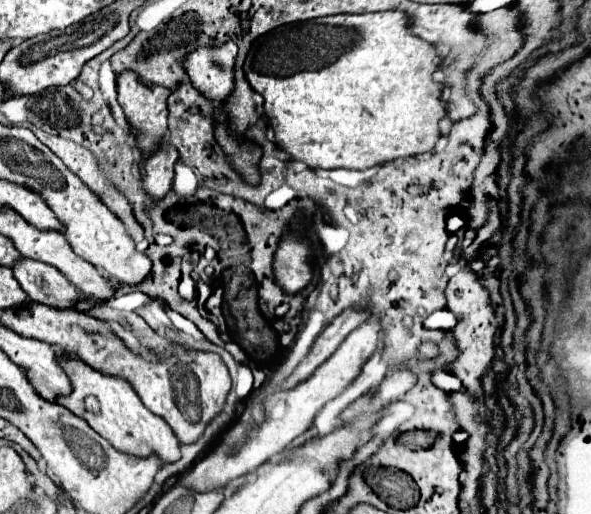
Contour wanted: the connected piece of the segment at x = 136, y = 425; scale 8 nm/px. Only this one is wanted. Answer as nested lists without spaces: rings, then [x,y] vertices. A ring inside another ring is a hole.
[[[76,357],[60,361],[60,365],[66,371],[66,375],[70,377],[70,383],[74,387],[74,391],[66,399],[58,399],[60,405],[68,407],[74,415],[82,417],[98,435],[102,435],[106,441],[110,441],[110,445],[114,449],[118,449],[126,455],[134,455],[134,457],[156,455],[160,459],[160,463],[176,463],[180,459],[180,445],[174,439],[174,433],[170,431],[170,427],[166,427],[166,423],[162,423],[162,419],[158,419],[154,413],[150,413],[142,405],[138,395],[134,395],[134,389],[130,387],[130,383],[126,383],[124,379],[114,379],[110,375],[102,375],[100,371],[86,367],[86,363],[80,363],[80,359],[76,359]],[[88,395],[98,399],[98,403],[100,403],[98,413],[92,413],[86,409],[84,399]]]

